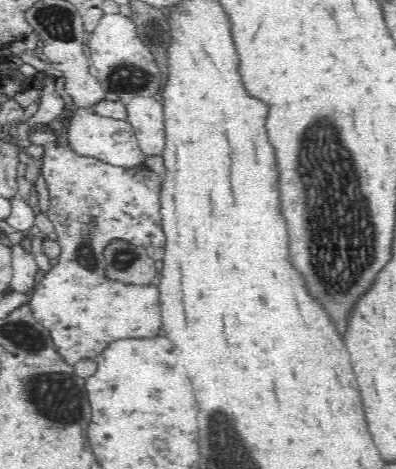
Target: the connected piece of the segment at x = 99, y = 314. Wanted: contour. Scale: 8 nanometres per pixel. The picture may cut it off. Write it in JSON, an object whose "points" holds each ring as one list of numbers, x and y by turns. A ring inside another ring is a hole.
{"points":[[49,123,39,124,37,128,32,127,29,132,27,132,27,140,35,146,41,146,41,150,43,150,43,154,40,156,41,164,38,162,37,164,39,166,39,172,41,172,41,178,43,178,43,182,45,182,45,188,47,188,47,198,49,198,47,216,55,225,56,233,54,234,54,240,59,243,61,247,61,252,59,252,59,257,57,258,57,264,55,264,55,266,51,265,49,270,40,273,37,278,38,285,31,292,30,309,32,310,35,321,43,324,48,330,48,333,53,339,55,348,71,366,75,366,79,360,85,358,95,360,96,356,102,350,105,350,105,347,110,342,121,340,122,338,147,338,162,334,161,313,159,313,158,309,158,288,154,283,149,285,121,284,110,282,104,277,104,251,105,248,114,241,127,242,131,245,142,247,145,250,148,247,162,247,165,244,165,237,160,227,161,215,159,215,159,183,161,183,161,176,155,174,155,172,152,172,143,165,132,167,115,166,113,163,91,157,91,155,81,155,73,150,73,147,71,147,69,143,65,144,65,142,61,142,61,140,59,140,59,134,49,126]]}

